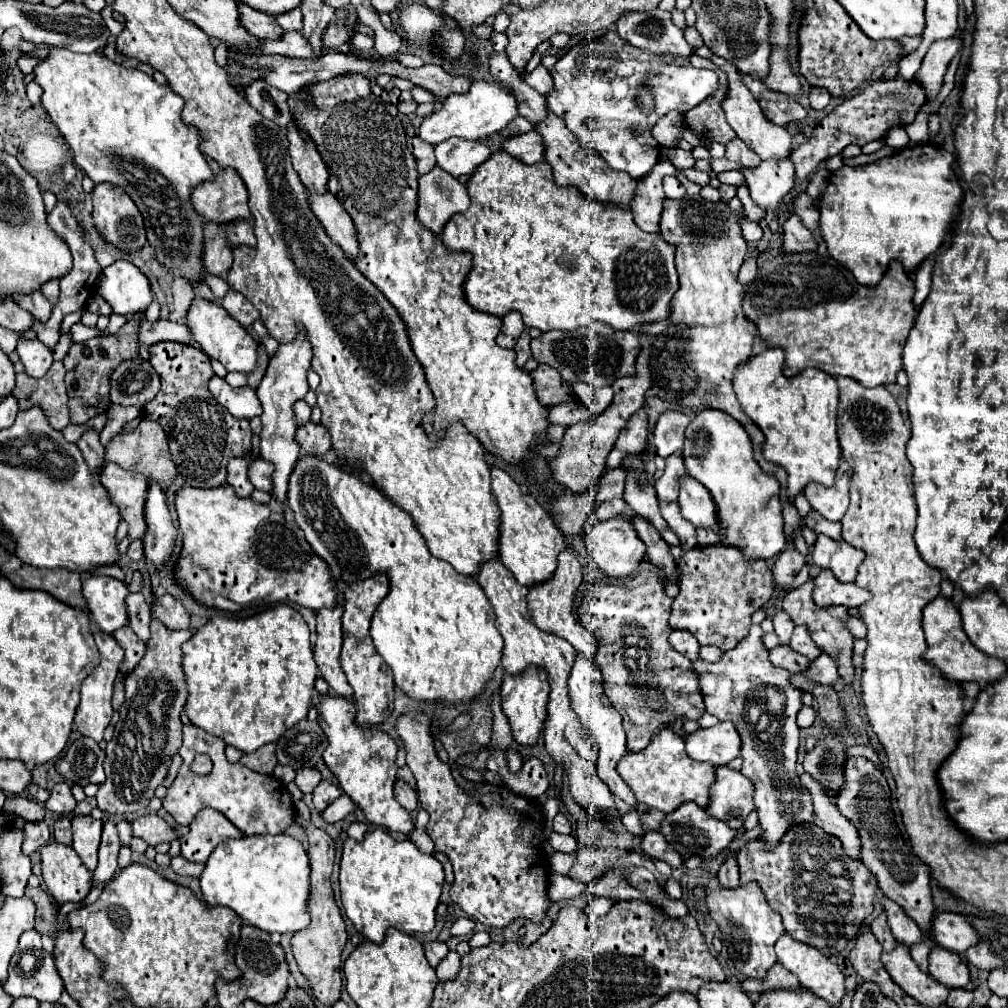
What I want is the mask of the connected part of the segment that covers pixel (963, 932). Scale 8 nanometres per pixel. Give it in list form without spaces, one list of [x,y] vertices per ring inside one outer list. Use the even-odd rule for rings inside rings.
[[[941,913],[933,921],[933,939],[939,943],[939,947],[965,953],[969,947],[979,943],[979,935],[971,923],[955,913]]]

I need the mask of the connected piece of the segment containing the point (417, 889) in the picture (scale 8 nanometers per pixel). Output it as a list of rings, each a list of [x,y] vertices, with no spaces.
[[[383,829],[367,831],[361,843],[349,837],[343,843],[339,867],[339,887],[345,915],[369,941],[383,943],[389,927],[409,935],[429,933],[435,927],[435,907],[445,883],[443,865],[433,855],[421,853],[409,839],[397,841]]]

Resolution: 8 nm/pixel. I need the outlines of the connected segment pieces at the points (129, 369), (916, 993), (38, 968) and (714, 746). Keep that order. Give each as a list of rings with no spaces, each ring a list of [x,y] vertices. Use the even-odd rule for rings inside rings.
[[[141,357],[123,361],[111,375],[111,403],[143,407],[159,391],[159,375]]]
[[[897,945],[891,953],[883,953],[881,961],[891,979],[923,1007],[939,1007],[945,1003],[949,989],[927,977],[927,973],[911,963],[907,945]]]
[[[27,931],[19,939],[19,947],[11,957],[9,979],[3,983],[5,993],[11,997],[33,997],[37,1001],[55,1003],[63,993],[63,979],[57,973],[53,957],[41,947],[41,935],[37,931]]]
[[[731,721],[717,723],[709,729],[697,729],[685,739],[685,751],[695,761],[709,761],[715,767],[739,757],[741,739]]]

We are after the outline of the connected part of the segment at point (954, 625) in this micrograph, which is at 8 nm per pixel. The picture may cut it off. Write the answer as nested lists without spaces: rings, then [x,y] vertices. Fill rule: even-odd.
[[[939,595],[923,609],[923,631],[925,631],[925,639],[927,639],[927,651],[923,653],[923,659],[927,663],[931,663],[933,667],[937,667],[939,673],[945,675],[945,679],[951,679],[957,683],[975,681],[979,685],[985,685],[985,683],[997,681],[1007,671],[1005,661],[991,659],[989,655],[983,655],[983,651],[979,651],[967,639],[963,625],[961,625],[959,609],[947,597]]]

